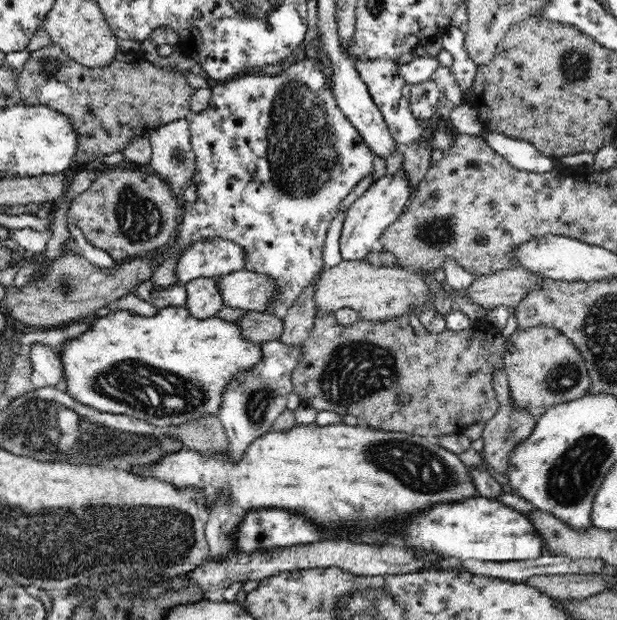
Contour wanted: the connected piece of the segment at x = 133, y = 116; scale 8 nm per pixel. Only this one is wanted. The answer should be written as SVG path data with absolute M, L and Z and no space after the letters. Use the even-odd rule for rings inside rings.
M52 44L31 51L22 66L17 79L17 86L23 105L45 105L61 112L73 123L78 134L77 150L74 161L88 164L100 156L125 150L135 137L145 137L158 126L189 118L190 98L195 89L187 83L185 75L168 67L153 65L140 52L118 51L113 62L104 68L89 68L70 58L59 46Z

